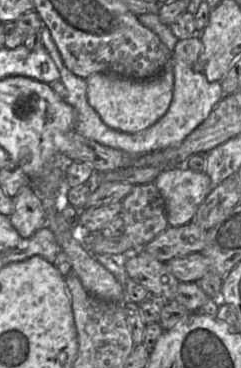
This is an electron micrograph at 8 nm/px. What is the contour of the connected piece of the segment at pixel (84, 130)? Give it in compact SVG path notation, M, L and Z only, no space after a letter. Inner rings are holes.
M43 25L41 33L43 46L55 62L60 72L60 80L67 89L65 100L76 112L74 131L101 145L127 152L133 156L178 145L207 119L211 111L225 97L221 81L209 82L203 72L194 72L184 63L172 62L174 71L173 98L165 115L155 124L138 133L124 133L114 130L102 121L98 113L88 103L86 79L75 75L64 65L50 30Z

